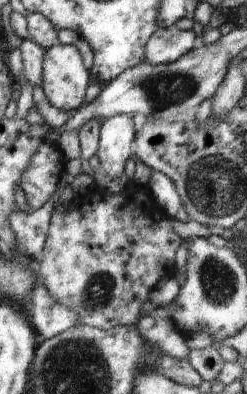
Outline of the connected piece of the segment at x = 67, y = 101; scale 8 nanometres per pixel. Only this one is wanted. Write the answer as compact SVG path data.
M57 44L45 51L43 58L43 88L51 106L72 114L81 108L87 87L94 79L85 68L83 58L74 45Z

